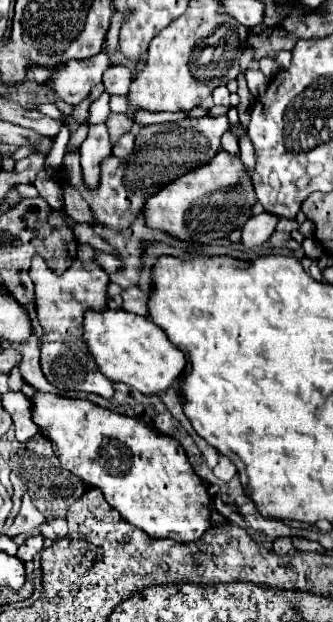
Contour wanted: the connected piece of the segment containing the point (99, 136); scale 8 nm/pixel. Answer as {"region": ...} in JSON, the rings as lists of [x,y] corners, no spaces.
{"region":[[[90,124],[88,138],[80,146],[80,164],[86,184],[94,186],[98,182],[98,164],[102,158],[110,154],[112,154],[112,144],[106,124]]]}

